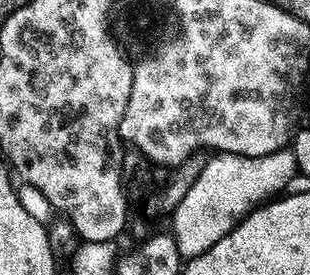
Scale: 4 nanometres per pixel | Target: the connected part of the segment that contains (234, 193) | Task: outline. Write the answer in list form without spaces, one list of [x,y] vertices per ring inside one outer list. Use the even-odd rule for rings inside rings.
[[[290,147],[263,157],[241,157],[235,153],[213,154],[188,195],[170,215],[170,231],[179,254],[188,257],[195,251],[214,246],[217,243],[216,235],[224,239],[224,235],[231,233],[250,210],[281,194],[285,190],[282,188],[286,185],[286,173],[294,172],[294,157]]]

